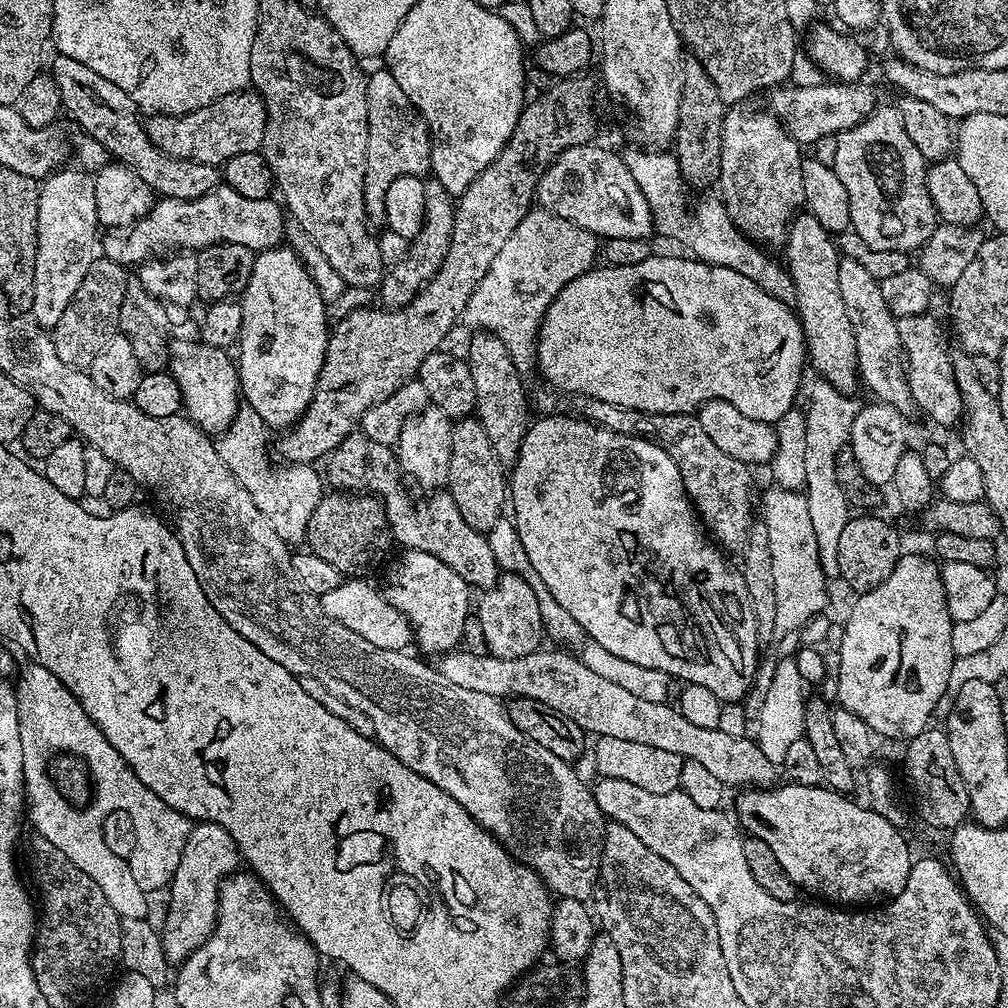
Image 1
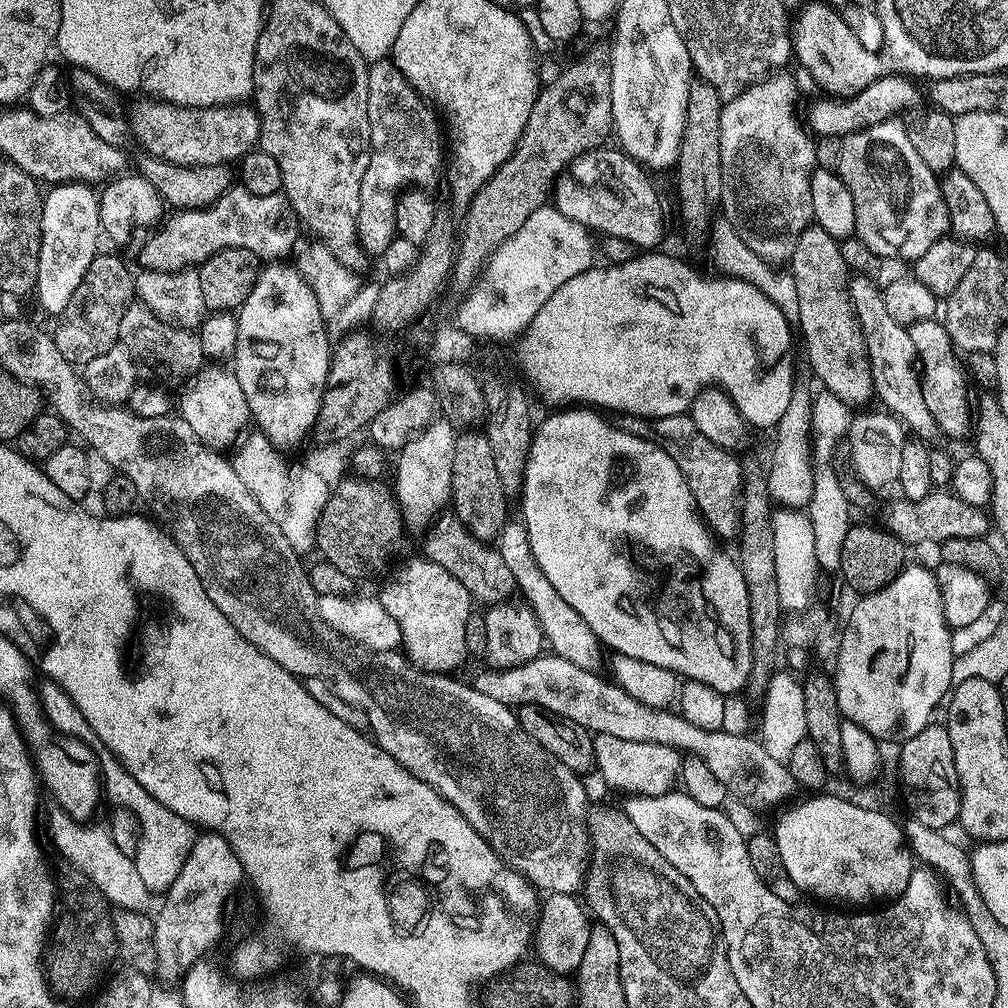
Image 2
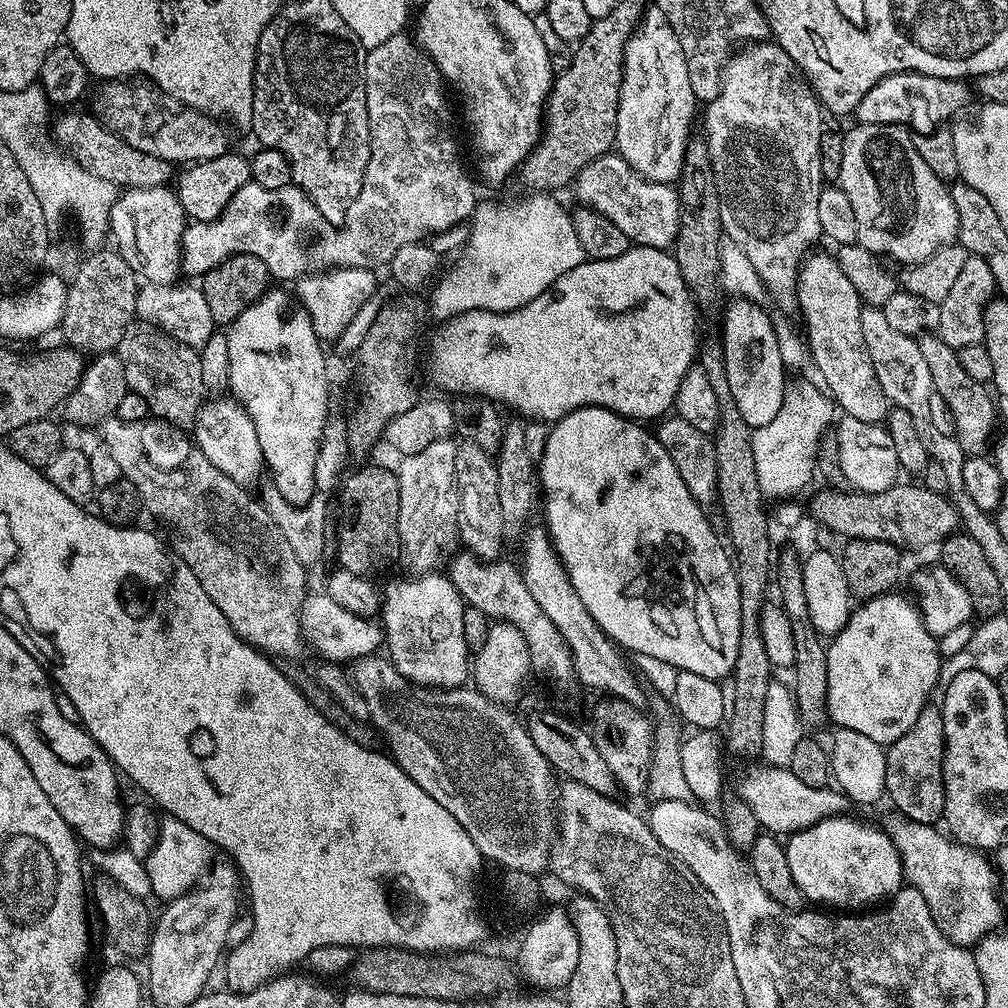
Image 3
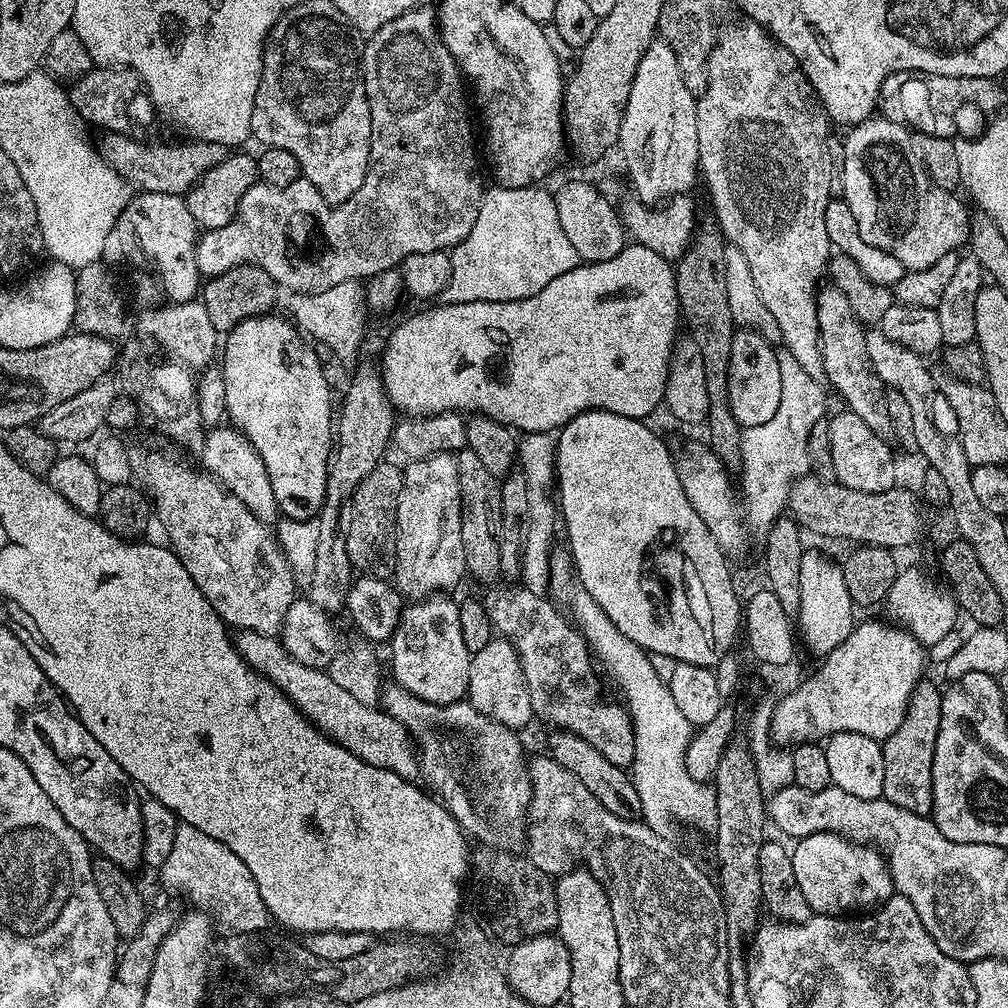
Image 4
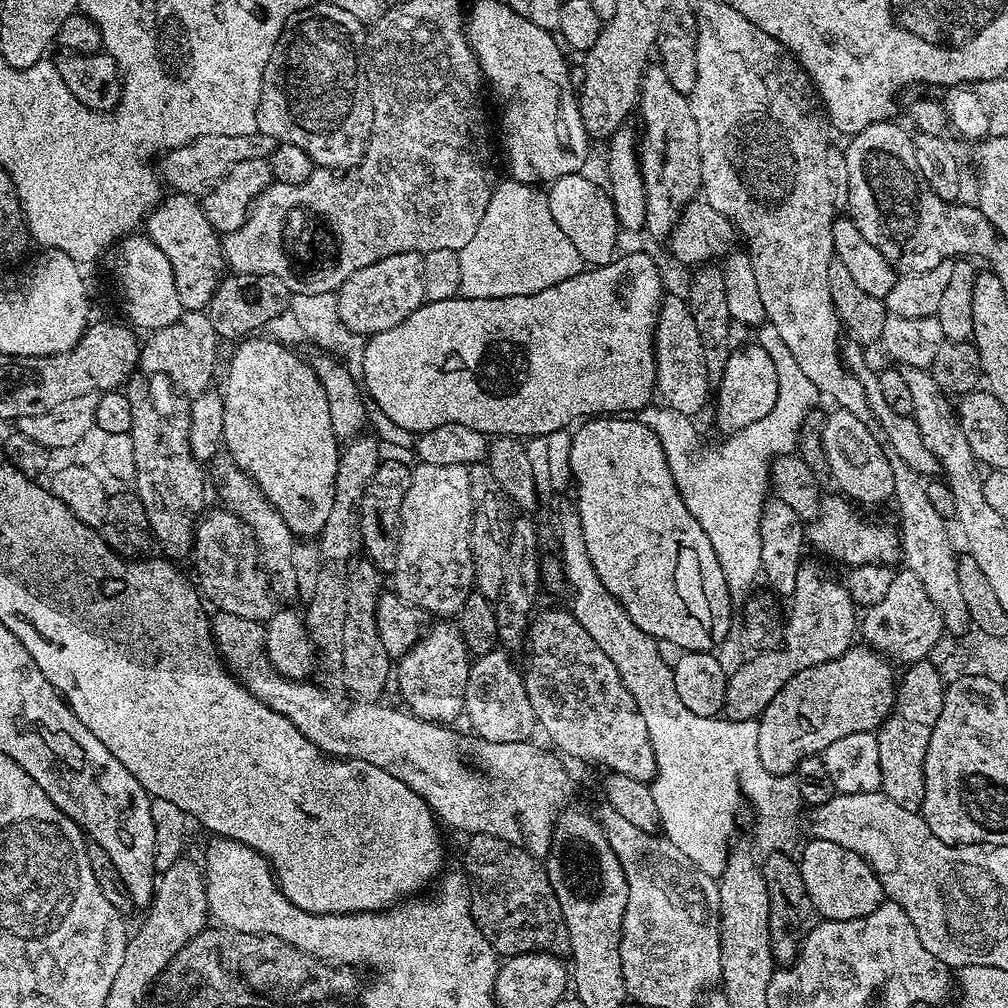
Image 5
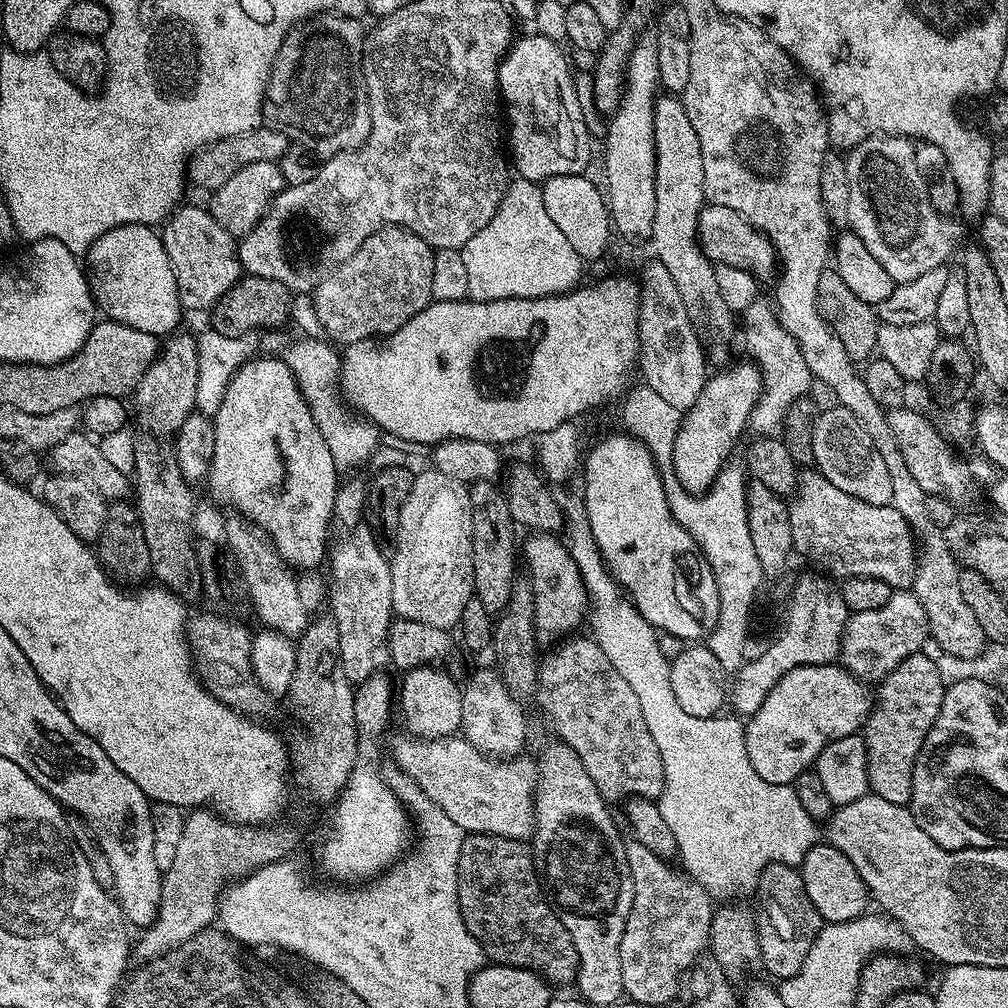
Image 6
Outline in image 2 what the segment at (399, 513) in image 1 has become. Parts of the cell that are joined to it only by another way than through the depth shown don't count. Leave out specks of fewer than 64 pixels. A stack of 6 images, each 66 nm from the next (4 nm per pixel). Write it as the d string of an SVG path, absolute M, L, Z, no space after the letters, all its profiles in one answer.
M441 515L438 523L427 533L427 536L423 555L430 562L442 566L442 570L454 574L454 578L458 578L458 582L466 586L473 601L480 603L481 600L484 606L502 604L511 597L508 595L512 591L513 593L517 591L517 577L512 577L513 565L506 558L502 558L499 547L474 538L464 529L463 522L456 519L455 515Z

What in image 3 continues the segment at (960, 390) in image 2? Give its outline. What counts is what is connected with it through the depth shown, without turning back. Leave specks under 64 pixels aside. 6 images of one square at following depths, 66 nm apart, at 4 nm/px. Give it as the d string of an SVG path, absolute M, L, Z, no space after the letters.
M925 334L919 337L919 341L922 358L926 358L926 366L930 366L930 378L934 378L934 390L939 403L941 400L948 407L948 416L952 419L950 428L956 441L968 456L985 455L989 451L990 441L998 432L998 405L993 393L982 382L974 382L974 378L962 370L957 349L946 346L938 334Z

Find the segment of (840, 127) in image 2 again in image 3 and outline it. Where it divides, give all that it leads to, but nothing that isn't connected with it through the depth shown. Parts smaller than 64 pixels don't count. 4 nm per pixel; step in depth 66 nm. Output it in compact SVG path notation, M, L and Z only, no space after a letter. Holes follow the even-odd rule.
M892 72L866 92L856 107L855 119L861 124L890 125L909 124L917 134L933 132L936 126L948 118L953 119L974 97L971 85L964 80L950 80L933 73ZM968 84L968 85L967 85ZM956 113L956 114L955 114ZM909 121L909 122L908 122Z

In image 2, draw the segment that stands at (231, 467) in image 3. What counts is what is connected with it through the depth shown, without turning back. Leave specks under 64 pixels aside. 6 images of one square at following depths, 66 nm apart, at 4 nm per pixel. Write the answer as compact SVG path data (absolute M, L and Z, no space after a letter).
M204 366L191 381L192 389L186 391L184 398L178 402L178 415L186 421L190 430L198 434L207 448L217 450L228 450L224 448L230 447L237 439L236 444L250 428L250 406L246 402L246 394L242 394L242 386L238 386L235 371L228 369L227 372L224 368L227 367Z

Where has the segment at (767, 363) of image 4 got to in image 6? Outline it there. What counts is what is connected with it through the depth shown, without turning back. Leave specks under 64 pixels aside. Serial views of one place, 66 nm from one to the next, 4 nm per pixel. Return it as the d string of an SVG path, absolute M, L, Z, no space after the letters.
M752 362L733 366L723 369L718 375L711 375L695 399L694 406L681 417L672 461L676 477L688 492L702 494L713 484L718 473L731 459L730 454L743 430L747 429L751 412L759 401L763 389L760 369Z

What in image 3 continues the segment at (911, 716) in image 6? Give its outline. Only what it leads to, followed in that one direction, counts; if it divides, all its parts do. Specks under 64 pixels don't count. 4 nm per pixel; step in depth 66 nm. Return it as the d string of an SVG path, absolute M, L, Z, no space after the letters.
M935 703L925 704L922 714L918 714L918 722L902 734L893 744L886 748L886 786L884 787L887 799L892 799L892 804L899 815L913 820L919 824L933 826L941 823L944 807L946 806L946 790L944 789L944 723L939 707Z

